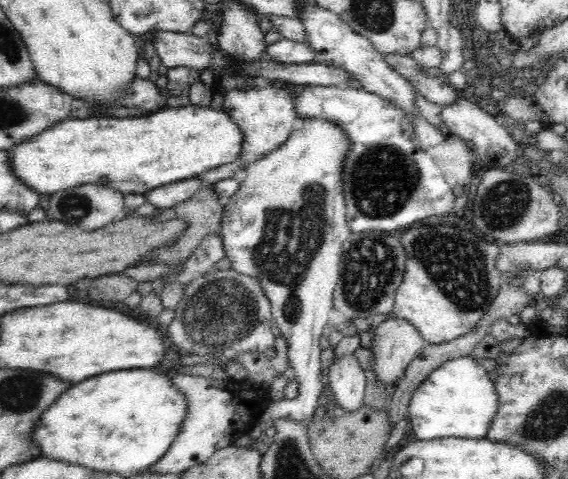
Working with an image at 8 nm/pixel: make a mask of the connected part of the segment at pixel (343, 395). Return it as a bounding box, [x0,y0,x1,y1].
[328,354,367,412]

